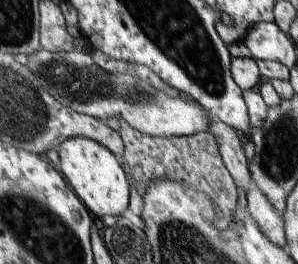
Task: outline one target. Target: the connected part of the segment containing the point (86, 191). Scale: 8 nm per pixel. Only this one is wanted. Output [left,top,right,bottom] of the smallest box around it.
[57,137,130,220]

